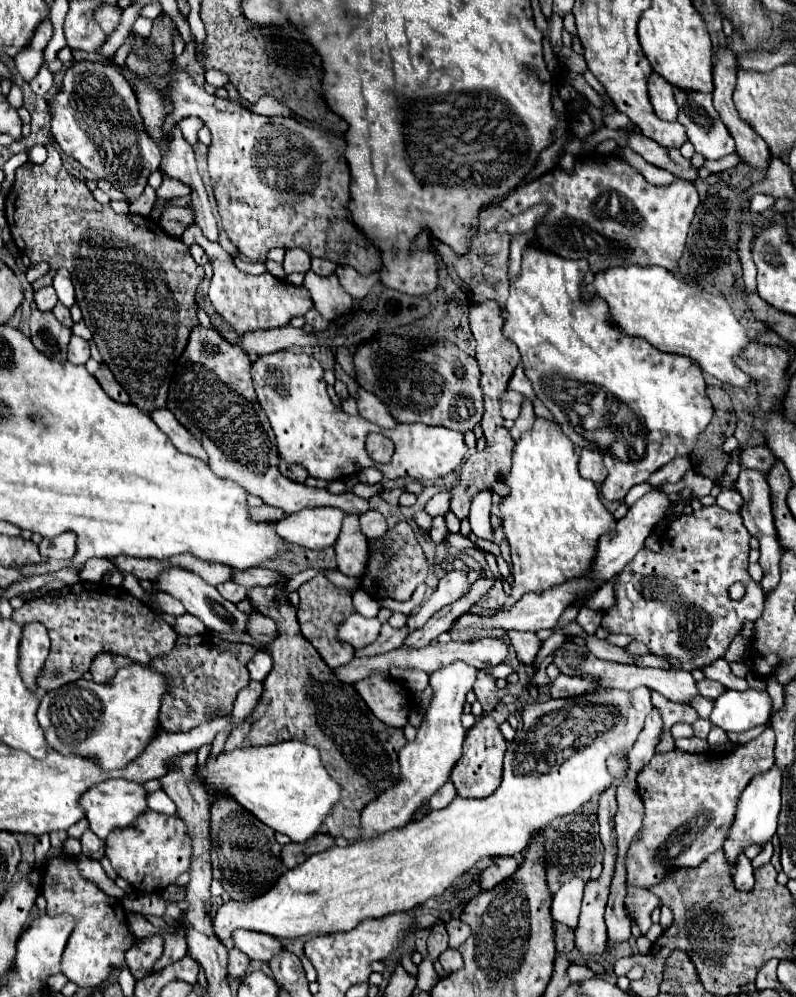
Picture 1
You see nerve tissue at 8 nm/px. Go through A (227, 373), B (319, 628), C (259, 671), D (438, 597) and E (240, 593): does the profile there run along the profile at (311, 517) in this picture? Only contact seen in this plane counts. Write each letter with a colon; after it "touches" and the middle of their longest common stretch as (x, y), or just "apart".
A: touches (320, 506)
B: apart
C: apart
D: apart
E: apart

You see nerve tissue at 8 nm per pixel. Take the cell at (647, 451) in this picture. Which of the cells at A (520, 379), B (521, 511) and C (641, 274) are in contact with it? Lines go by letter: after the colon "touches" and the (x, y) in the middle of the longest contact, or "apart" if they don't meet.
A: touches (529, 379)
B: touches (566, 435)
C: touches (631, 335)

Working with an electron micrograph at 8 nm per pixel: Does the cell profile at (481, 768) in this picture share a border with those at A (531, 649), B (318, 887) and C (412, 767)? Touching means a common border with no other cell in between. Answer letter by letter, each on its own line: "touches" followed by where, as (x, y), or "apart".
A: apart
B: touches (496, 788)
C: touches (460, 756)

